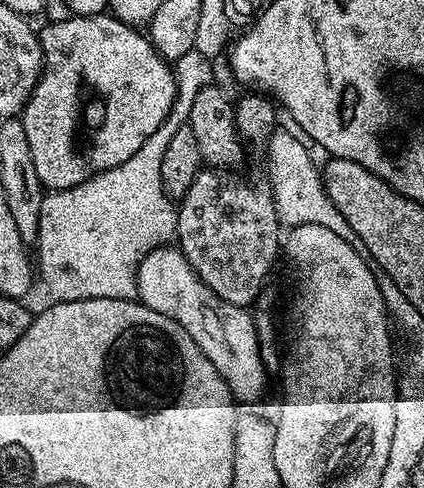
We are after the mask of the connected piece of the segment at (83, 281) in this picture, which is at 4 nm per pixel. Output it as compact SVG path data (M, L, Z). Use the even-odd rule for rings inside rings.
M195 50L184 53L182 57L176 59L174 61L174 72L177 81L177 97L174 100L173 107L166 120L160 125L160 129L156 129L156 133L152 133L152 137L148 137L148 141L144 141L144 145L139 151L132 153L132 157L128 157L128 161L124 161L124 165L116 165L112 169L102 171L99 175L93 175L91 179L76 185L72 189L50 191L44 195L43 205L40 208L39 231L36 240L36 247L38 247L36 267L39 272L42 270L42 279L46 282L47 289L54 294L53 298L55 300L67 303L68 301L80 301L81 299L134 299L138 293L138 267L142 264L142 259L154 248L165 247L175 242L178 233L178 212L162 184L160 165L164 165L164 149L168 149L168 141L173 140L177 130L189 124L192 104L196 101L196 96L200 93L200 89L213 84L212 66L213 62L210 59Z

